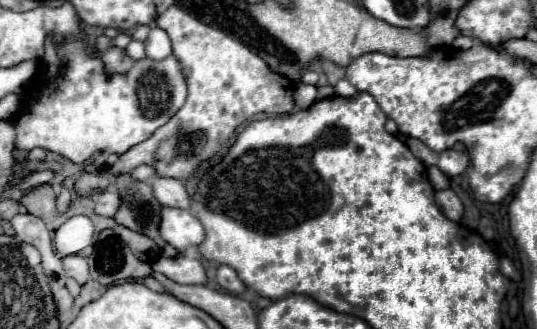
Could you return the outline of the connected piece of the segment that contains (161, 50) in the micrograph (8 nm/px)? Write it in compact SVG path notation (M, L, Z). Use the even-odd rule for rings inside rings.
M152 28L146 42L146 58L152 60L164 60L166 56L172 54L172 46L170 46L170 38L166 36L166 32L162 32L162 28Z

